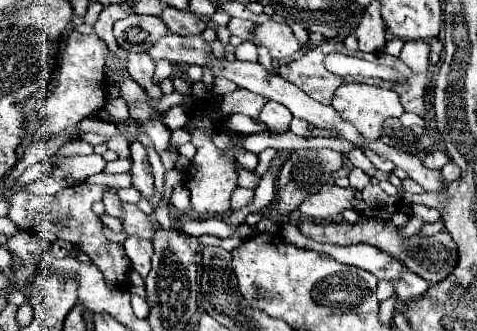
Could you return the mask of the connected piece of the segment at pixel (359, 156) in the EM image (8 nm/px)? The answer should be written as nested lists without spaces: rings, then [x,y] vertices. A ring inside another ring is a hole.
[[[354,148],[354,150],[350,150],[350,152],[346,152],[344,154],[344,158],[352,164],[352,166],[358,166],[358,168],[362,168],[368,176],[372,176],[372,178],[378,178],[378,180],[388,180],[388,174],[384,174],[384,172],[380,172],[378,168],[374,168],[374,164],[364,156],[364,152],[360,150],[360,148]]]

